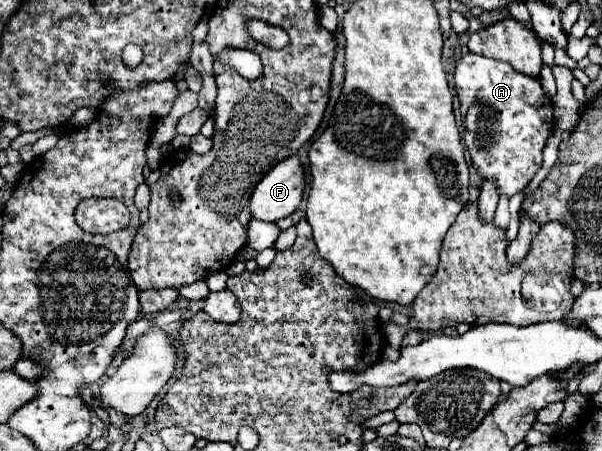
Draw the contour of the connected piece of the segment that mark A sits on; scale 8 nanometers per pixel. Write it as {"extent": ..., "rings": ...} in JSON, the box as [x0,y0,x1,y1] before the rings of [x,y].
{"extent":[455,53,555,197],"rings":[[[467,53],[457,61],[455,67],[455,91],[461,101],[461,113],[463,113],[463,127],[465,127],[465,145],[471,153],[473,165],[479,169],[483,179],[495,181],[501,195],[513,197],[515,193],[523,191],[527,183],[535,177],[543,163],[543,147],[547,137],[551,135],[555,121],[553,121],[553,103],[543,93],[539,79],[517,73],[509,63],[487,59],[481,55]]]}

